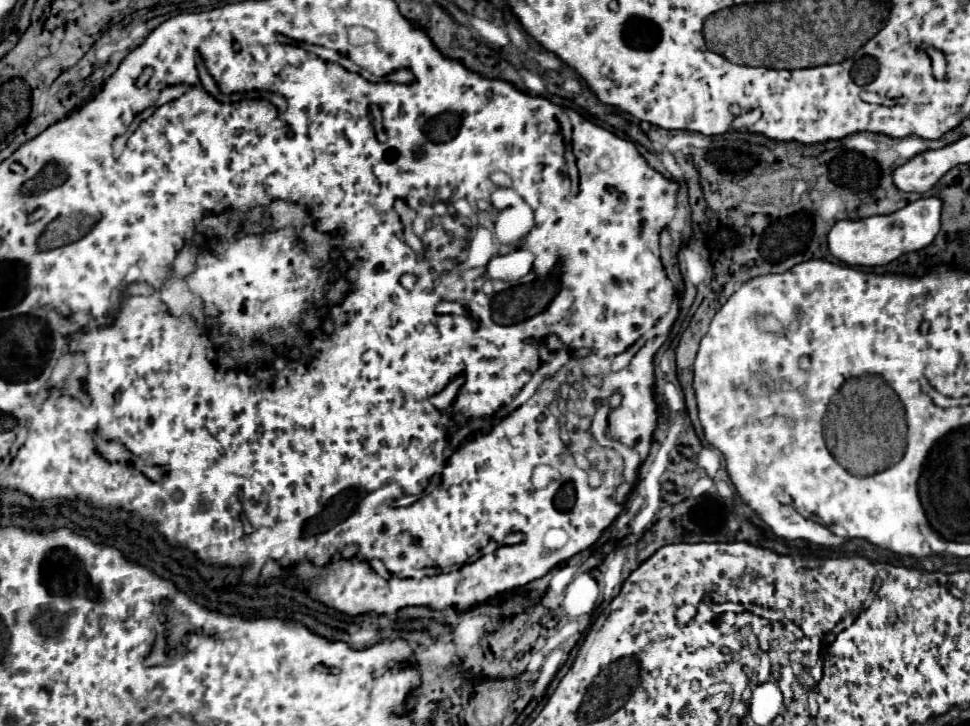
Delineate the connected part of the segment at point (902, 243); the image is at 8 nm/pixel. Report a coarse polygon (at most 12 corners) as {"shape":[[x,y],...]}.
{"shape":[[941,199],[837,222],[829,252],[885,266],[933,242]]}

